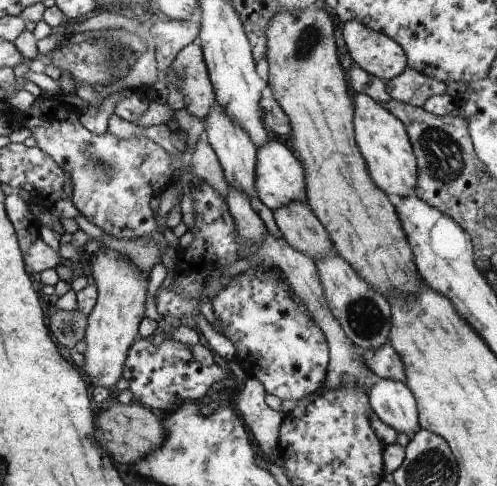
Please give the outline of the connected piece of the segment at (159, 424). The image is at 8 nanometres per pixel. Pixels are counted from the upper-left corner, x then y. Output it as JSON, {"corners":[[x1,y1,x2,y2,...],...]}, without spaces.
{"corners":[[114,399,108,402,96,416,96,440,100,442,100,447,112,454,112,460,116,465,127,469,146,458,152,450,160,448,167,437,161,415,153,410,144,408,138,402,131,404,120,404]]}

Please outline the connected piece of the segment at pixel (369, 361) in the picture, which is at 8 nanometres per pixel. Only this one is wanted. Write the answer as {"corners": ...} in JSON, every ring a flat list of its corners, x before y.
{"corners":[[389,342,378,350,361,350,362,362,366,368,381,379,391,379,406,383,403,360,396,354]]}

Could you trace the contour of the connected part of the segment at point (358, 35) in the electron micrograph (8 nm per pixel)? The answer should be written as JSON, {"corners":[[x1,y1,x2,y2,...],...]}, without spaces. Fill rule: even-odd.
{"corners":[[347,20,342,35,356,66,388,82,407,70,407,54,390,36,370,30,362,21]]}

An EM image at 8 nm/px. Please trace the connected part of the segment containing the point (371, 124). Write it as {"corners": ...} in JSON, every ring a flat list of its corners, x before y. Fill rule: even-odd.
{"corners":[[356,93,355,132,356,142,370,168,376,186,385,194,404,198,413,195,419,178,418,159,412,146,407,128,394,114,366,94]]}

